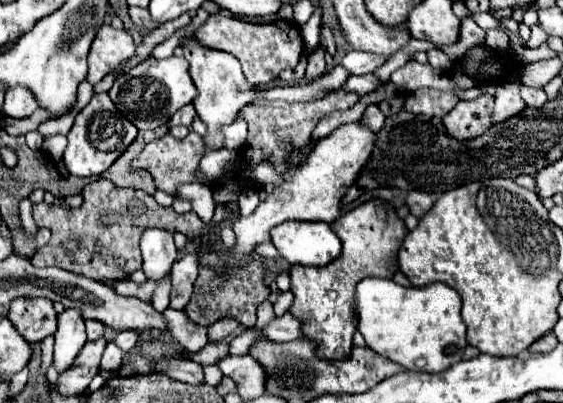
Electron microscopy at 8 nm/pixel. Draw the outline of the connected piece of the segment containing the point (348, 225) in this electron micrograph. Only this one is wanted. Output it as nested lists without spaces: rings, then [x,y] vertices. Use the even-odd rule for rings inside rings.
[[[369,200],[337,218],[331,226],[343,242],[343,252],[323,268],[291,266],[291,292],[295,298],[289,312],[301,322],[301,338],[317,344],[317,356],[323,360],[347,360],[357,330],[357,316],[353,312],[355,286],[367,276],[393,278],[399,270],[397,252],[407,228],[403,220],[397,218],[395,210],[383,200]]]

